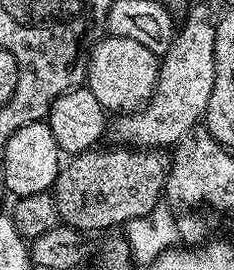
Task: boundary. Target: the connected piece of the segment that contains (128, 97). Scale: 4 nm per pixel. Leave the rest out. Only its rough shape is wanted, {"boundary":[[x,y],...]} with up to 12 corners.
{"boundary":[[112,34],[89,52],[85,86],[106,112],[158,90],[159,56]]}

